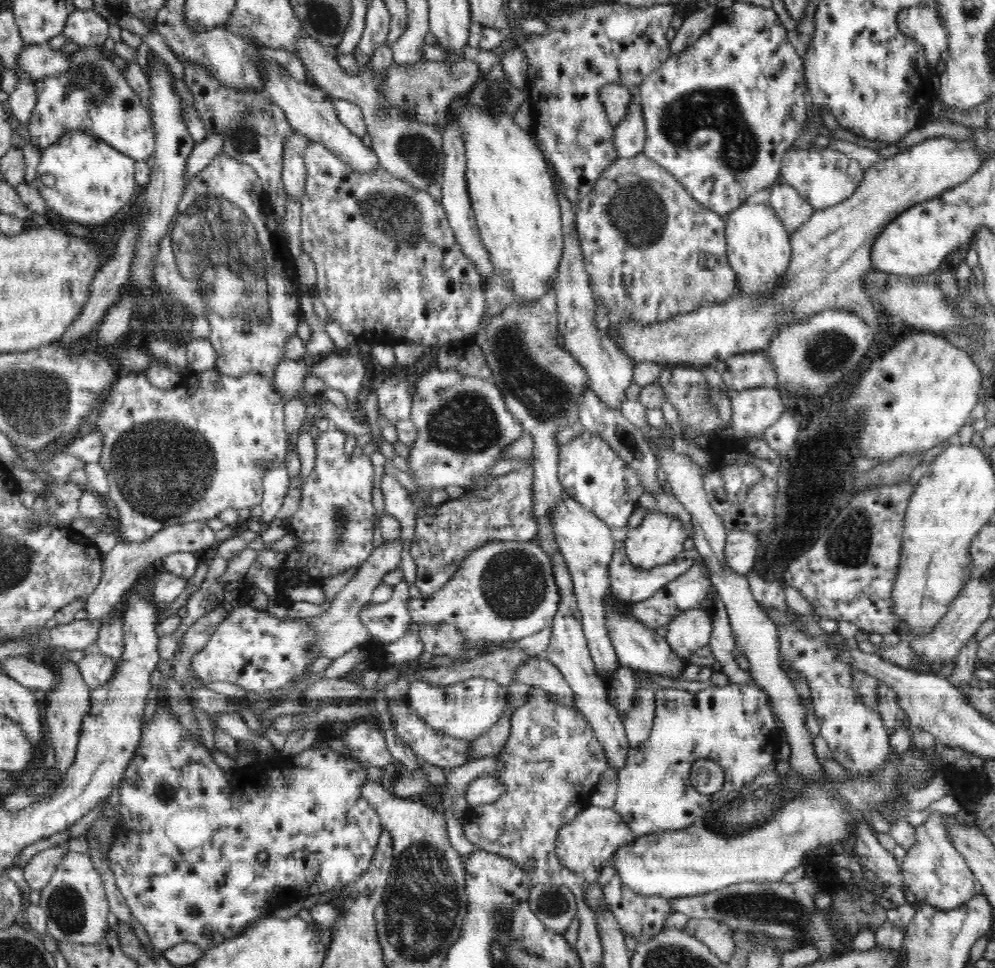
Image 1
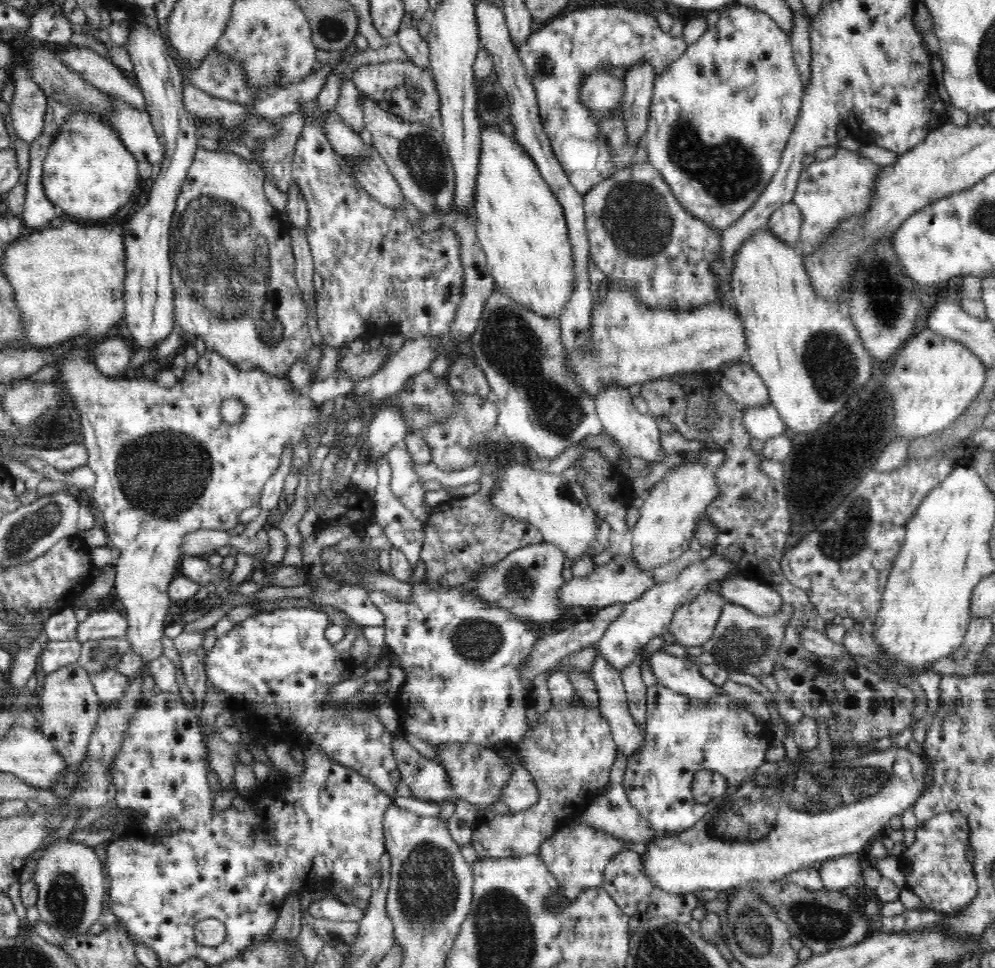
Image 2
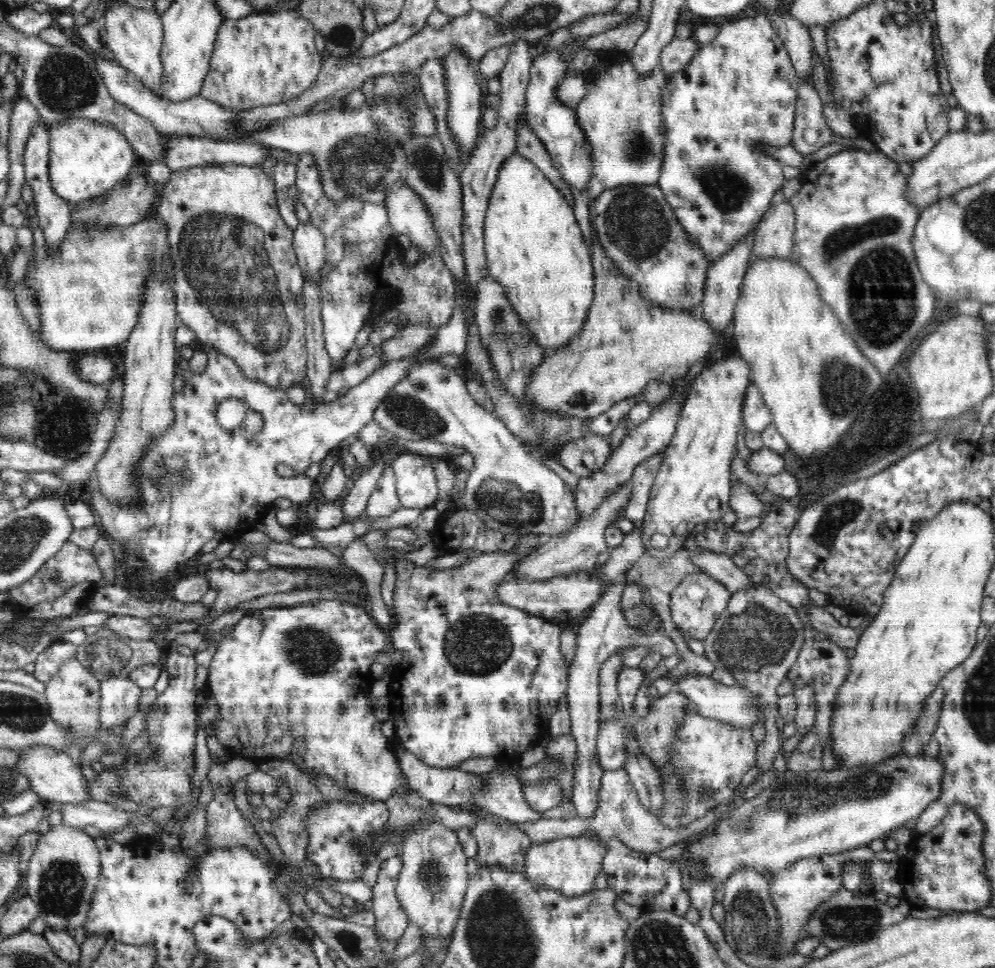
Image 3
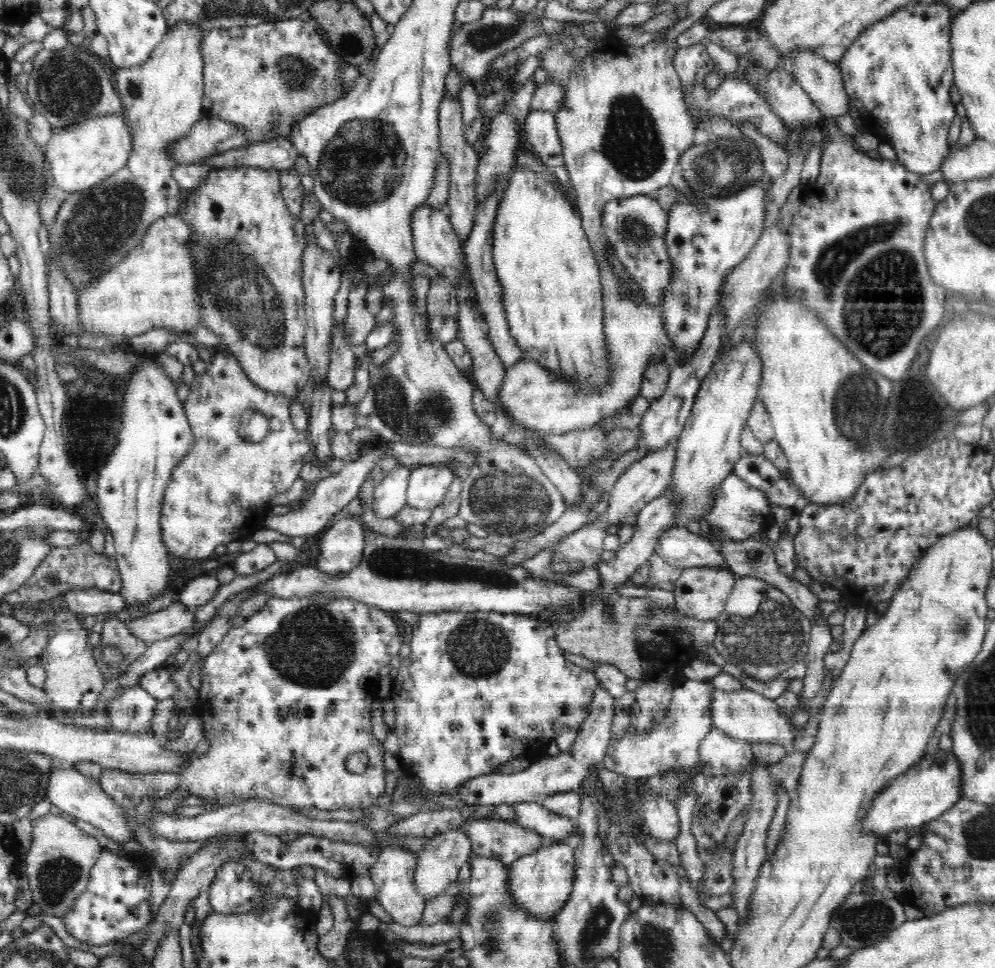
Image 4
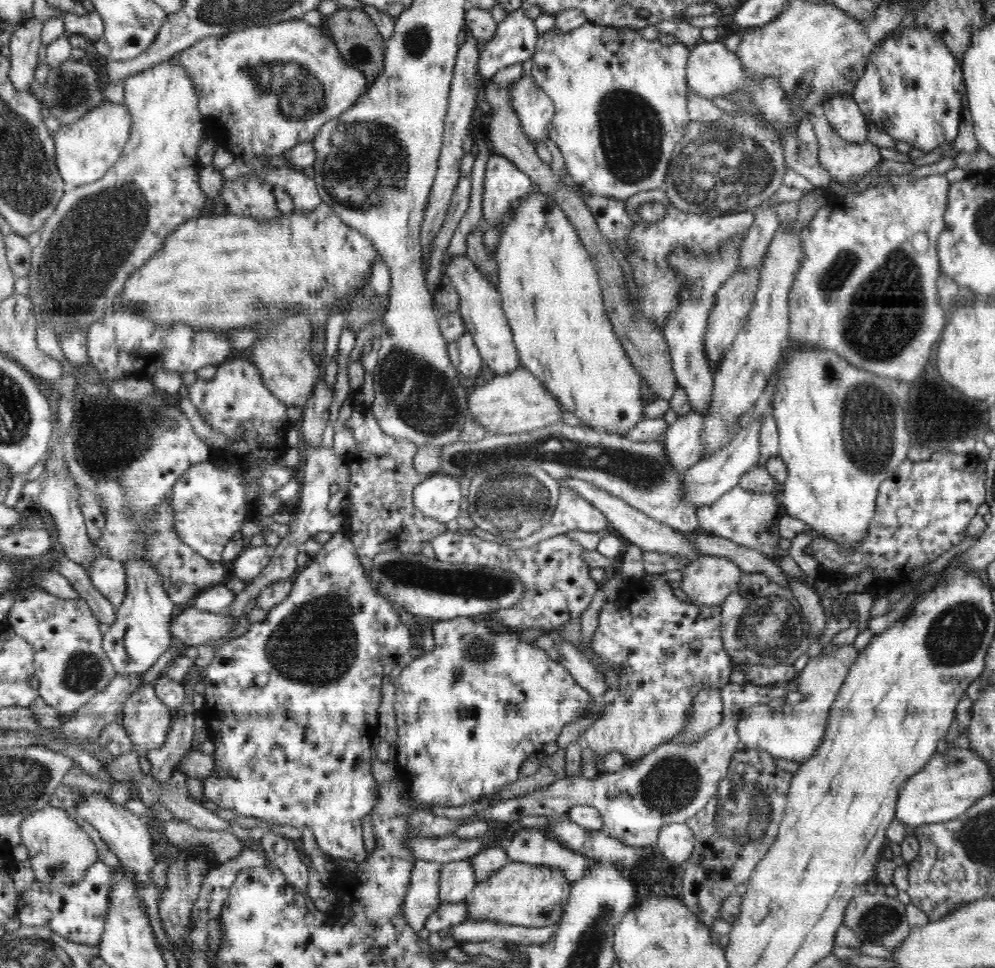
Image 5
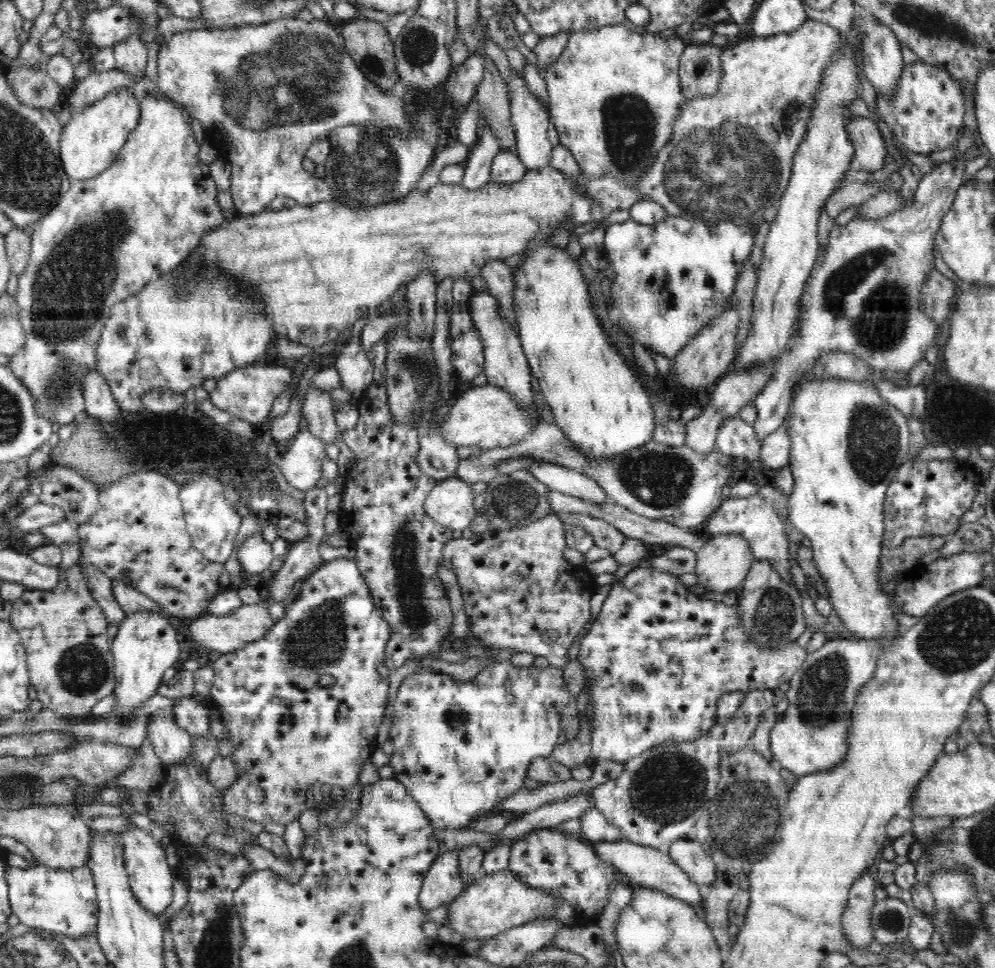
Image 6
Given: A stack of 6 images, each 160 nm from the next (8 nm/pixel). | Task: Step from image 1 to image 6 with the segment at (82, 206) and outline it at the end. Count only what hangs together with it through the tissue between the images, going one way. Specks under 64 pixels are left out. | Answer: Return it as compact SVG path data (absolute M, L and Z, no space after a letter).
M128 87L116 88L104 98L75 112L64 125L60 139L60 158L71 182L86 180L104 172L119 156L140 118L139 101Z

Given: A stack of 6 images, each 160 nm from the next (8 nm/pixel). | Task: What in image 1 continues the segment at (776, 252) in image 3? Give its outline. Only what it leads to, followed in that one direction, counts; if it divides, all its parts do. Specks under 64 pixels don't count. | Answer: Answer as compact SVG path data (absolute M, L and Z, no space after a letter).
M773 183L769 188L768 204L782 221L788 234L799 229L815 211L806 200L789 184Z

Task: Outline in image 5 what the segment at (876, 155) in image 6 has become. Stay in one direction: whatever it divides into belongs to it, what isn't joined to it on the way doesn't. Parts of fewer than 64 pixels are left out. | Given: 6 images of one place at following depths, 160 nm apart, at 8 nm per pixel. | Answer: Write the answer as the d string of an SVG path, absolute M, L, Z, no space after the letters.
M836 93L821 104L822 113L834 130L850 143L870 143L868 125L853 97Z

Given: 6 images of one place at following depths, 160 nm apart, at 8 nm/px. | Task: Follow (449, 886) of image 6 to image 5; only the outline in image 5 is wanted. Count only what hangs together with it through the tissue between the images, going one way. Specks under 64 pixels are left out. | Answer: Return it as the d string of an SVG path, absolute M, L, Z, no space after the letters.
M415 860L408 896L404 899L404 919L408 927L425 933L425 922L440 906L438 884L442 863Z

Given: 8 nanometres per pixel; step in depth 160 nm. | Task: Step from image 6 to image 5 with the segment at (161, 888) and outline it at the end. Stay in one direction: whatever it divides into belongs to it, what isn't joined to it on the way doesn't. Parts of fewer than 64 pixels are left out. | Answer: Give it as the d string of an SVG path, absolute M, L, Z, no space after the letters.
M82 794L75 804L75 809L72 809L72 813L80 822L89 822L99 831L101 839L116 854L123 866L127 866L133 873L134 882L143 885L152 883L151 872L157 860L152 854L153 844L149 830L140 816L126 809L124 805L111 802L107 795L100 794Z

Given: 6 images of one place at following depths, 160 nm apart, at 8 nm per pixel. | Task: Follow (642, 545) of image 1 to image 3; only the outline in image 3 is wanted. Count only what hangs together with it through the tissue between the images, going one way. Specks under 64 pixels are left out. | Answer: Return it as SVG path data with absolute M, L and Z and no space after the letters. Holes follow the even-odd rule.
M733 357L702 369L689 384L686 404L682 406L674 437L664 451L660 471L649 494L646 514L640 523L646 554L654 558L670 558L683 549L690 535L708 521L722 522L729 527L738 522L738 515L730 507L730 469L731 462L738 458L744 396L750 383L749 364L741 357ZM656 534L668 537L666 548L653 548L651 538Z

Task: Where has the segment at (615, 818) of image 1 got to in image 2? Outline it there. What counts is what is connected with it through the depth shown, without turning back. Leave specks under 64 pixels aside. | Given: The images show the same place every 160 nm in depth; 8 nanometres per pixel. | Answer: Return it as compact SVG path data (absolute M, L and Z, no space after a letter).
M578 819L574 824L558 829L547 838L540 846L538 857L546 863L560 887L565 888L565 897L575 902L582 892L603 884L606 865L616 854L624 850L633 850L642 855L646 852L646 847L647 844L644 842L624 841L588 825L586 819Z

